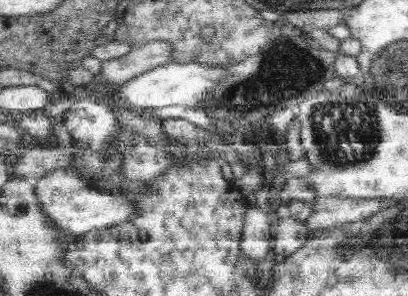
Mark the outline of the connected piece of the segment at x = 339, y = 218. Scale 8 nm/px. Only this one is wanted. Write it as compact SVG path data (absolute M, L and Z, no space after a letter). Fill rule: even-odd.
M317 197L313 202L313 216L310 216L305 223L311 231L315 228L355 222L377 212L379 208L385 208L389 202L390 199L355 201L337 197Z

